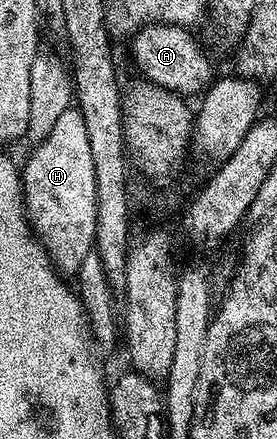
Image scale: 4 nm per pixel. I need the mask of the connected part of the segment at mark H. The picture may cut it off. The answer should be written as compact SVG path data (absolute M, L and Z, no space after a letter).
M71 108L67 112L63 112L63 116L59 116L59 120L51 128L51 132L47 132L47 136L42 142L36 143L32 147L33 151L29 154L25 166L21 170L21 189L23 191L23 201L25 203L25 214L29 217L29 224L33 228L34 234L37 235L38 242L42 242L45 250L49 254L49 261L62 275L76 276L79 268L83 264L83 260L87 260L89 254L95 250L95 228L97 227L97 197L95 196L95 160L91 160L91 140L87 140L87 124L83 120L80 110Z

